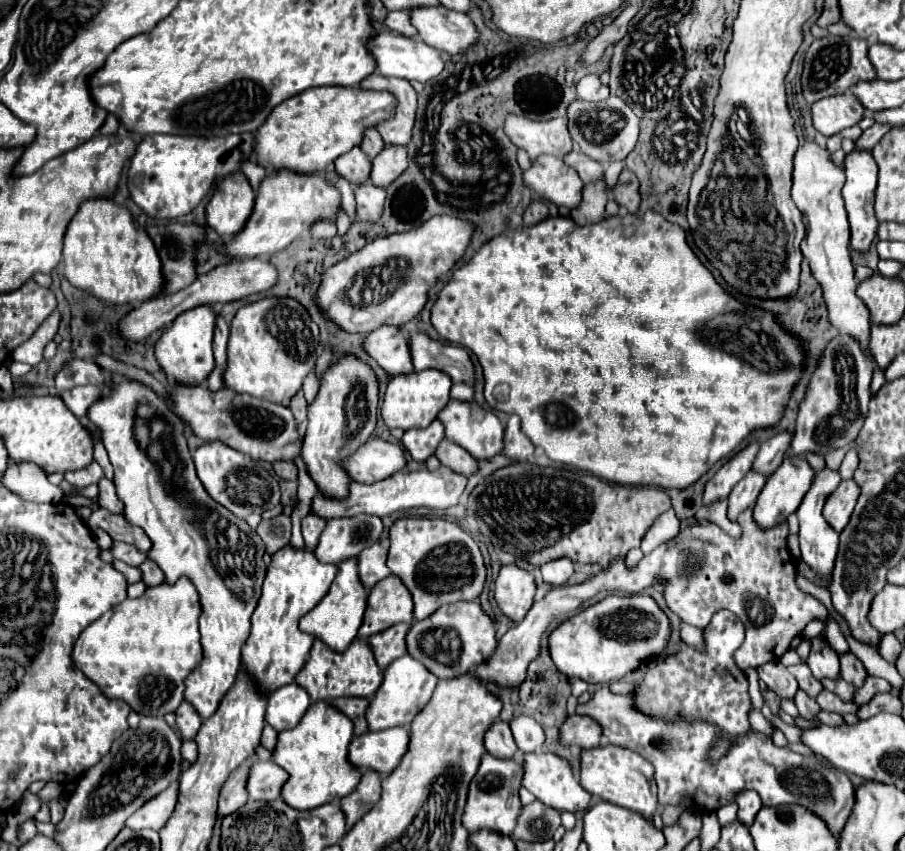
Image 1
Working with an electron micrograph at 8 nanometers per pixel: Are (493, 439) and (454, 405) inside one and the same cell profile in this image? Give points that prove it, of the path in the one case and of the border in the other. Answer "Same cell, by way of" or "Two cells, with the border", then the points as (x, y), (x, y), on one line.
Same cell, by way of (471, 439), (465, 418)

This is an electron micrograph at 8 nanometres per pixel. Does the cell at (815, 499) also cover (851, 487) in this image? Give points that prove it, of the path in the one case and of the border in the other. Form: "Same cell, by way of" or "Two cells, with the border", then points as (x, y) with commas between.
Two cells, with the border (840, 533), (833, 530), (833, 527), (825, 520), (822, 511), (827, 498), (839, 487), (842, 480)

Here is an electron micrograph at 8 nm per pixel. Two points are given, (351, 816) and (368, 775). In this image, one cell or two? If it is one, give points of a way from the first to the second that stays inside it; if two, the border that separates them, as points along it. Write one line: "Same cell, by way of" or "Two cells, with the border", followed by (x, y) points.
Same cell, by way of (364, 796)

